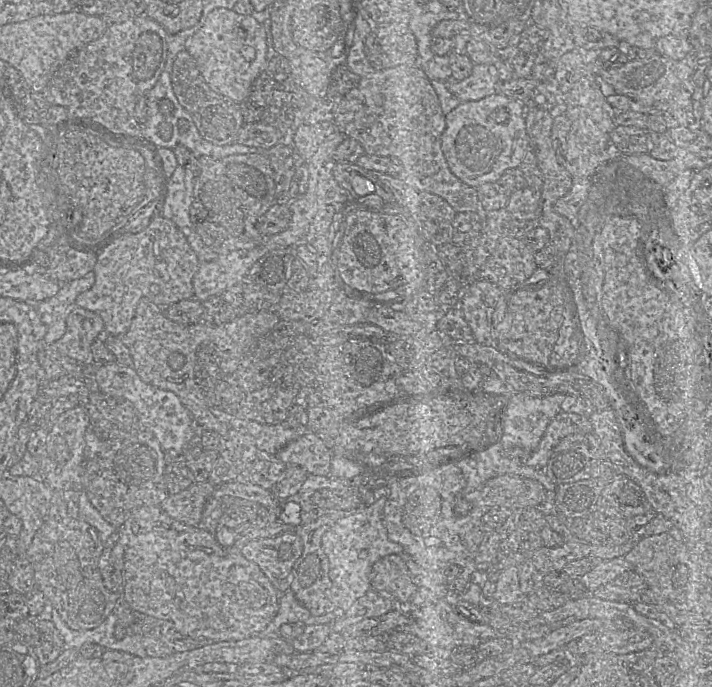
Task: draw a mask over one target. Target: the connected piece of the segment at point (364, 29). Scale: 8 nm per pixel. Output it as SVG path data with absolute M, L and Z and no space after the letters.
M362 9L355 19L353 43L348 51L347 66L360 77L359 84L337 101L334 123L340 132L357 140L369 155L396 158L401 163L401 172L397 177L418 192L430 192L440 196L456 213L479 211L480 203L476 188L458 179L450 170L441 149L441 138L445 130L445 115L435 89L424 71L418 66L406 64L393 68L377 70L373 68L365 53L365 39L375 26L369 21L369 15Z

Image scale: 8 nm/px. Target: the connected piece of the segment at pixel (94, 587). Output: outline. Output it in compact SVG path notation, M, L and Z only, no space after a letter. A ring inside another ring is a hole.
M53 490L48 514L35 533L26 557L34 569L34 587L44 594L46 602L58 611L62 620L73 630L89 630L99 626L113 612L119 599L118 592L113 593L104 586L98 567L102 551L103 543L97 530L79 518L71 518L63 491Z

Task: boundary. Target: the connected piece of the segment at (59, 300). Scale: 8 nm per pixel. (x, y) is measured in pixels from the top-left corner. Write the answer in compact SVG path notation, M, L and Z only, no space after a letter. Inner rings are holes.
M91 271L82 278L63 284L53 297L34 303L42 322L47 327L44 337L46 346L52 346L64 335L66 319L77 306L77 296L89 290L94 285L94 282L95 275Z

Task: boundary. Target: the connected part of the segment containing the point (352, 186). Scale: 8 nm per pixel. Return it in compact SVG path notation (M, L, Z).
M336 162L332 174L351 198L358 199L376 193L386 203L395 203L391 191L378 180L379 173L373 170L364 169L356 163Z

